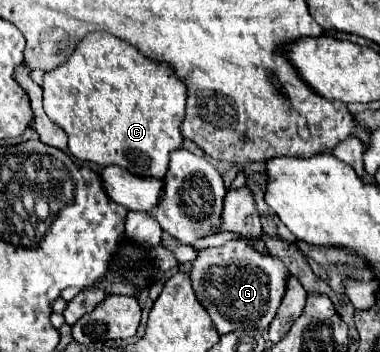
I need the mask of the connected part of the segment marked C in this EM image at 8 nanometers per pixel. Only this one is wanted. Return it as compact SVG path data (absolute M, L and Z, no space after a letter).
M91 32L87 34L75 48L75 52L57 68L53 68L51 72L47 72L43 76L43 106L45 106L45 112L47 116L65 130L67 138L69 138L69 152L77 158L77 160L83 160L83 162L95 162L95 164L115 164L115 166L121 166L129 172L135 172L139 176L155 176L155 178L163 178L165 172L167 172L167 166L169 166L169 154L177 148L181 148L181 142L183 142L183 136L181 136L181 122L185 118L185 102L187 100L187 84L185 80L181 80L175 70L171 68L171 64L167 62L159 62L159 60L151 60L143 54L139 54L139 50L123 40L119 40L117 36L111 36L111 34L105 34L105 32Z

